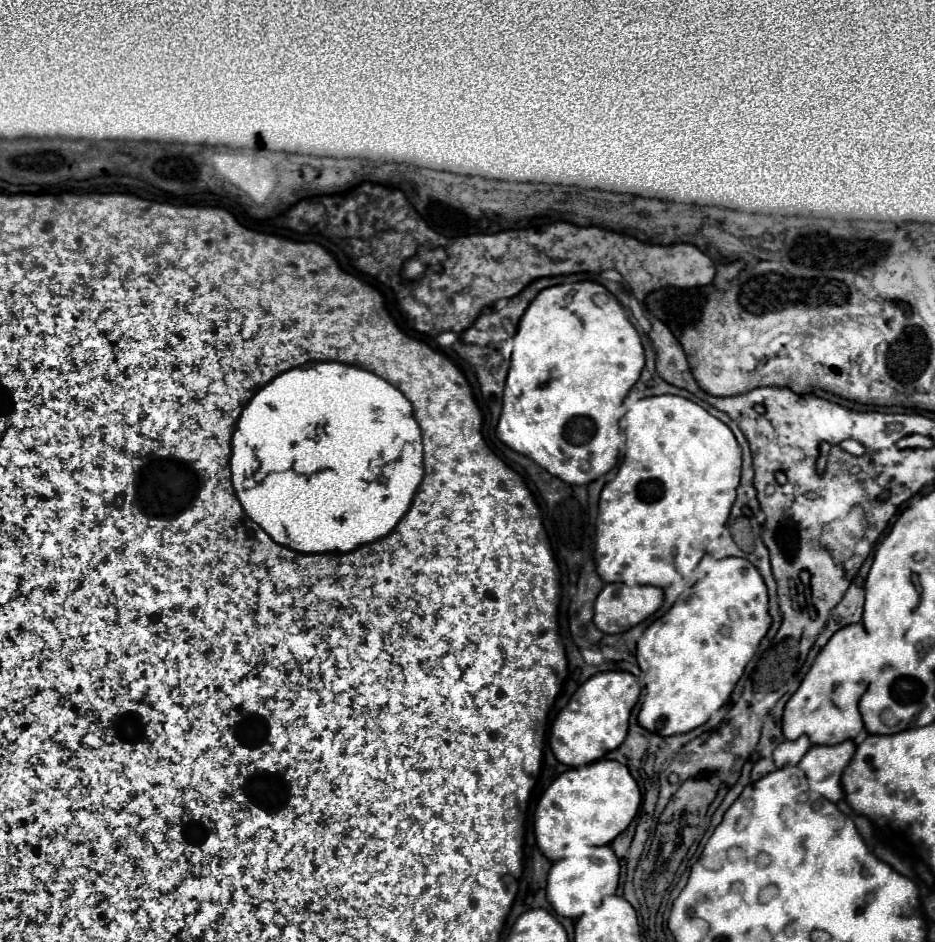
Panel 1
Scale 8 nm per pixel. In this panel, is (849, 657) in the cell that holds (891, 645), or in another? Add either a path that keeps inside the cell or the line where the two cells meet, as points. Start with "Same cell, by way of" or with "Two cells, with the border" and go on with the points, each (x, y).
Same cell, by way of (850, 652)

